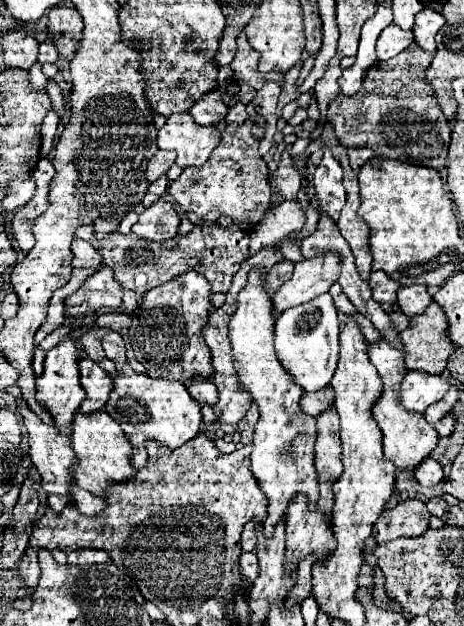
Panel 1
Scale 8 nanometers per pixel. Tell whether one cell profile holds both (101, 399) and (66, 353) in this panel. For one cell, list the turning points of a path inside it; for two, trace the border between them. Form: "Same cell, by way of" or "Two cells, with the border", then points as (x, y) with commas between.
Two cells, with the border (78, 412), (83, 399), (86, 397), (79, 375), (79, 361), (84, 355)

